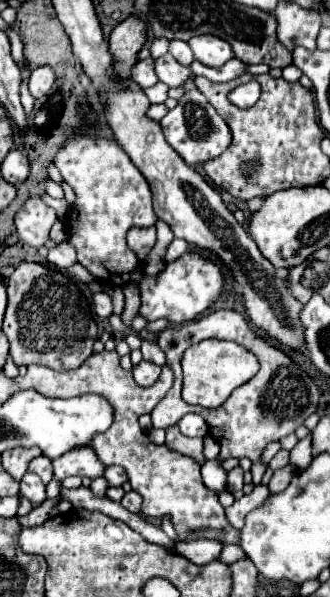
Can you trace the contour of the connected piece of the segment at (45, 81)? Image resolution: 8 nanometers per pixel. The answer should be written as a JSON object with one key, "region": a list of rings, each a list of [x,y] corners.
{"region":[[[37,67],[31,71],[31,77],[29,77],[29,91],[35,99],[43,97],[49,93],[51,85],[55,83],[55,75],[51,69],[47,67]]]}

